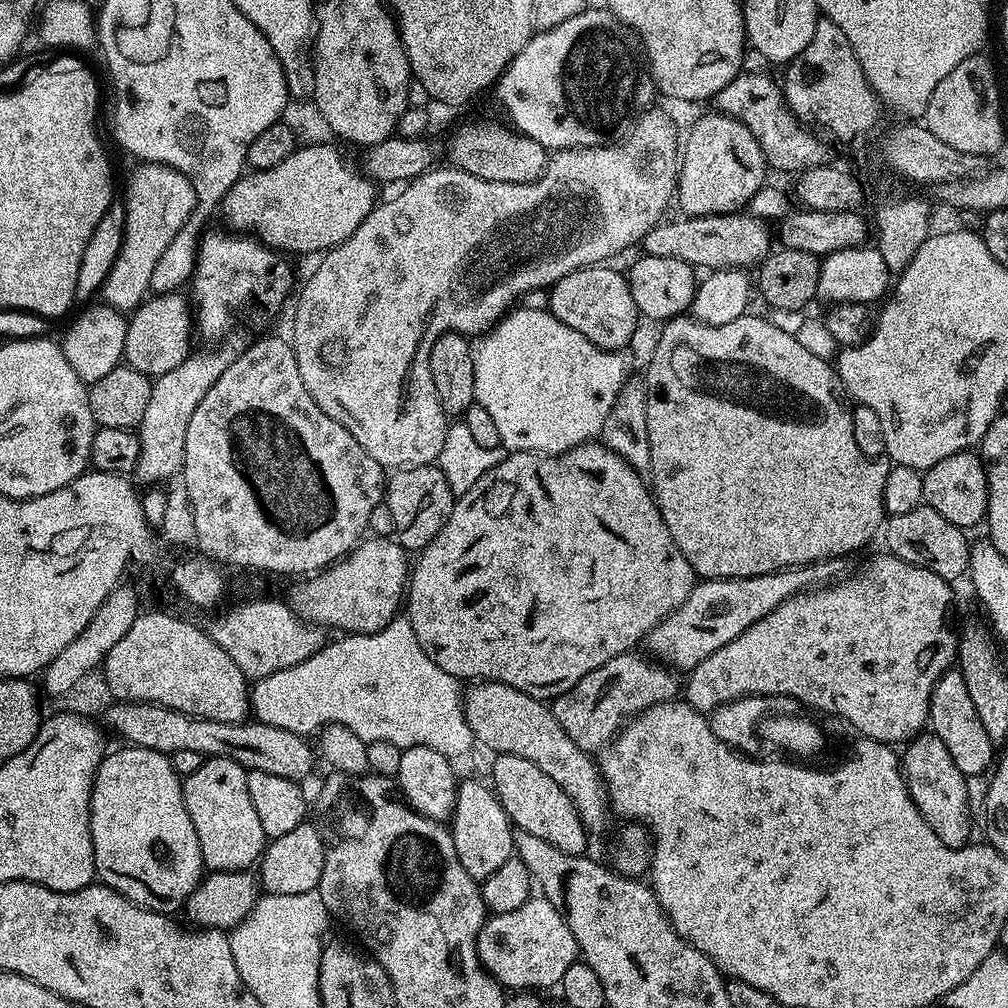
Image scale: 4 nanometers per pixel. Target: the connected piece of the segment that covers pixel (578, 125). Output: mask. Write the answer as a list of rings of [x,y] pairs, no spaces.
[[[585,7],[582,14],[577,14],[575,18],[569,18],[567,22],[562,22],[562,26],[554,26],[554,30],[536,32],[531,40],[522,46],[522,50],[515,58],[508,63],[508,68],[494,85],[494,93],[500,99],[500,104],[504,107],[504,112],[508,115],[507,123],[517,132],[521,132],[526,138],[532,138],[538,142],[545,150],[563,150],[566,148],[607,148],[614,144],[619,144],[632,131],[637,120],[653,107],[652,99],[658,96],[656,83],[652,81],[652,73],[646,63],[644,55],[644,45],[640,43],[640,37],[632,28],[627,28],[613,12],[607,7],[592,8]]]

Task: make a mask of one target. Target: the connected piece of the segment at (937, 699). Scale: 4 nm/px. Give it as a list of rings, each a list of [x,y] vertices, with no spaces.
[[[959,670],[946,671],[938,678],[930,698],[928,724],[931,735],[942,738],[946,750],[950,750],[950,758],[954,758],[954,766],[958,766],[964,776],[985,775],[993,767],[992,739],[978,718],[978,710],[974,710],[974,701],[966,691],[966,678],[962,678]]]

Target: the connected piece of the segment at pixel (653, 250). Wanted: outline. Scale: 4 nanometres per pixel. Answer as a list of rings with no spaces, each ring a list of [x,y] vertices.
[[[717,214],[680,219],[684,220],[668,218],[653,226],[644,235],[643,255],[654,258],[678,258],[697,270],[718,268],[748,270],[751,269],[751,264],[753,266],[763,264],[768,253],[774,248],[773,233],[772,236],[768,233],[769,225],[747,214]]]

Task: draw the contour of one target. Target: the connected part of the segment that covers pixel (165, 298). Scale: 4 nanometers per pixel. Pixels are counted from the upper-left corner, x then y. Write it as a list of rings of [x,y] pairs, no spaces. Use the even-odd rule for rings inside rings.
[[[183,291],[149,295],[127,317],[127,324],[122,360],[127,367],[138,370],[144,376],[155,378],[170,374],[170,370],[182,366],[184,359],[193,351],[194,309]]]

